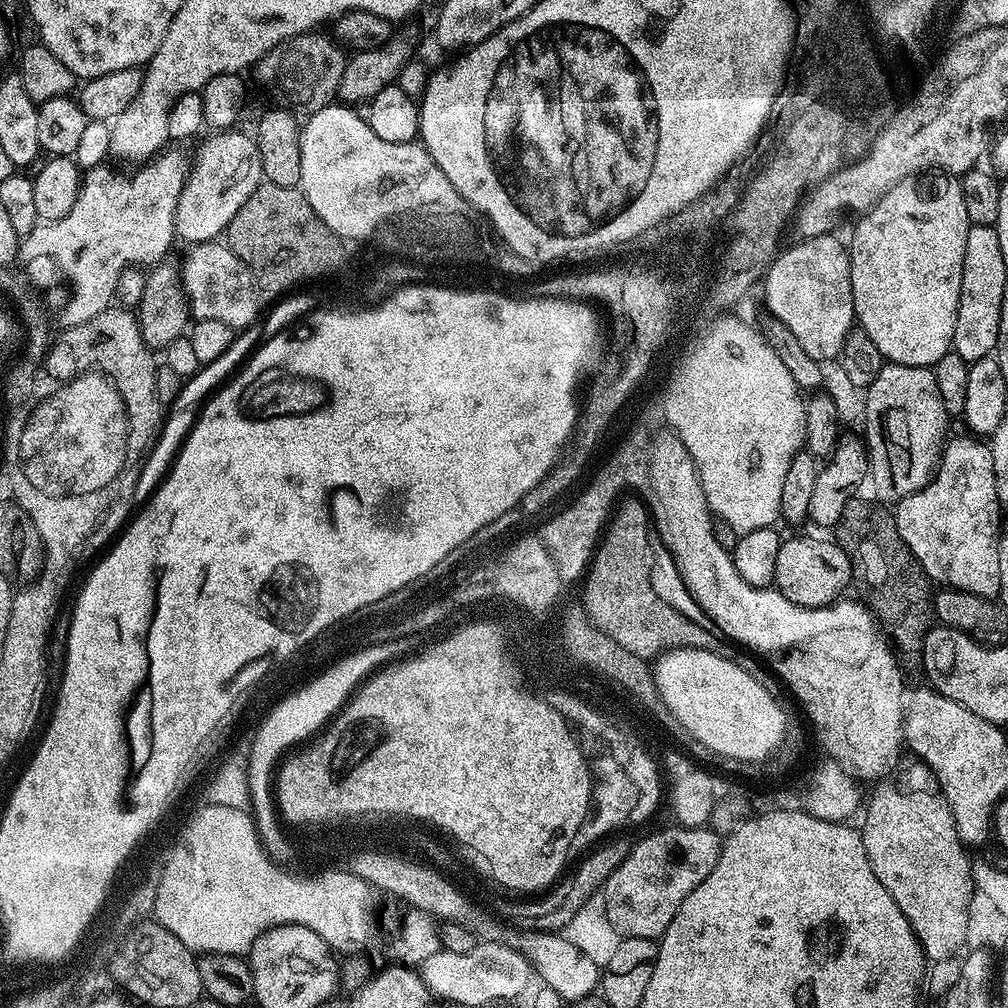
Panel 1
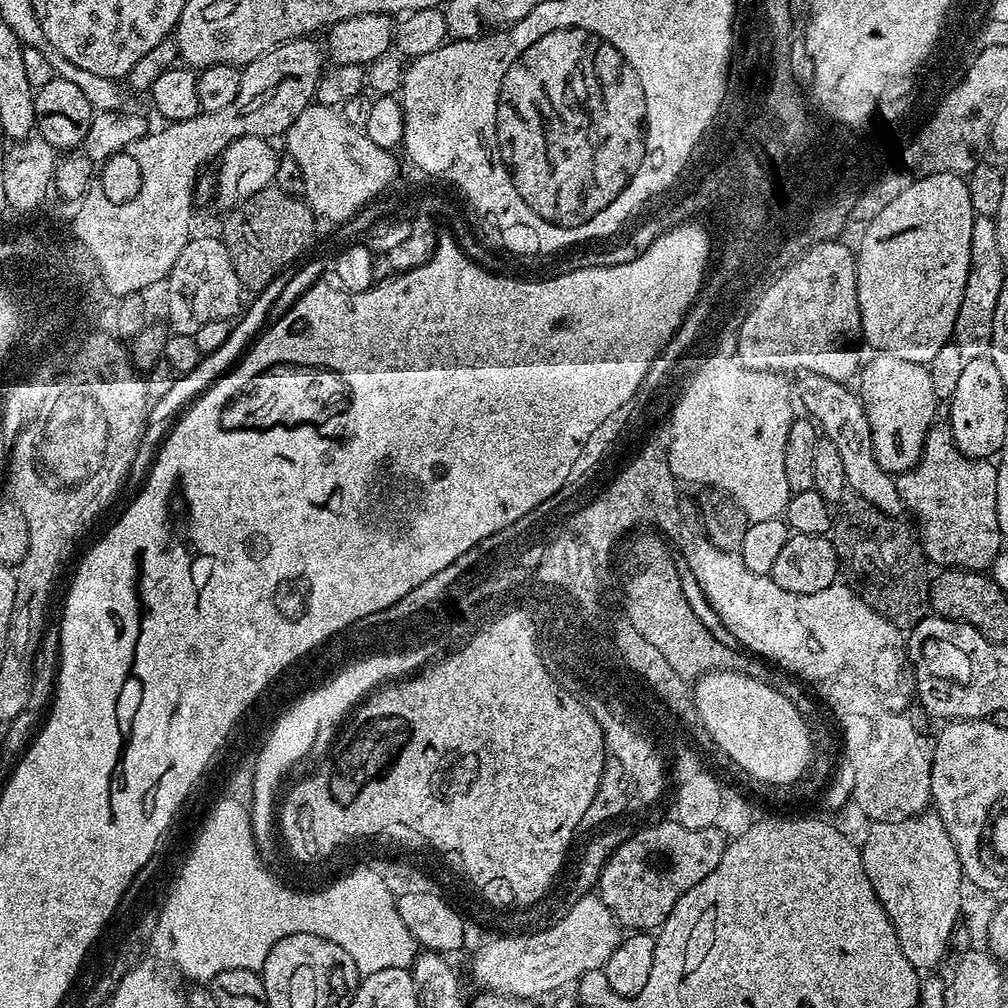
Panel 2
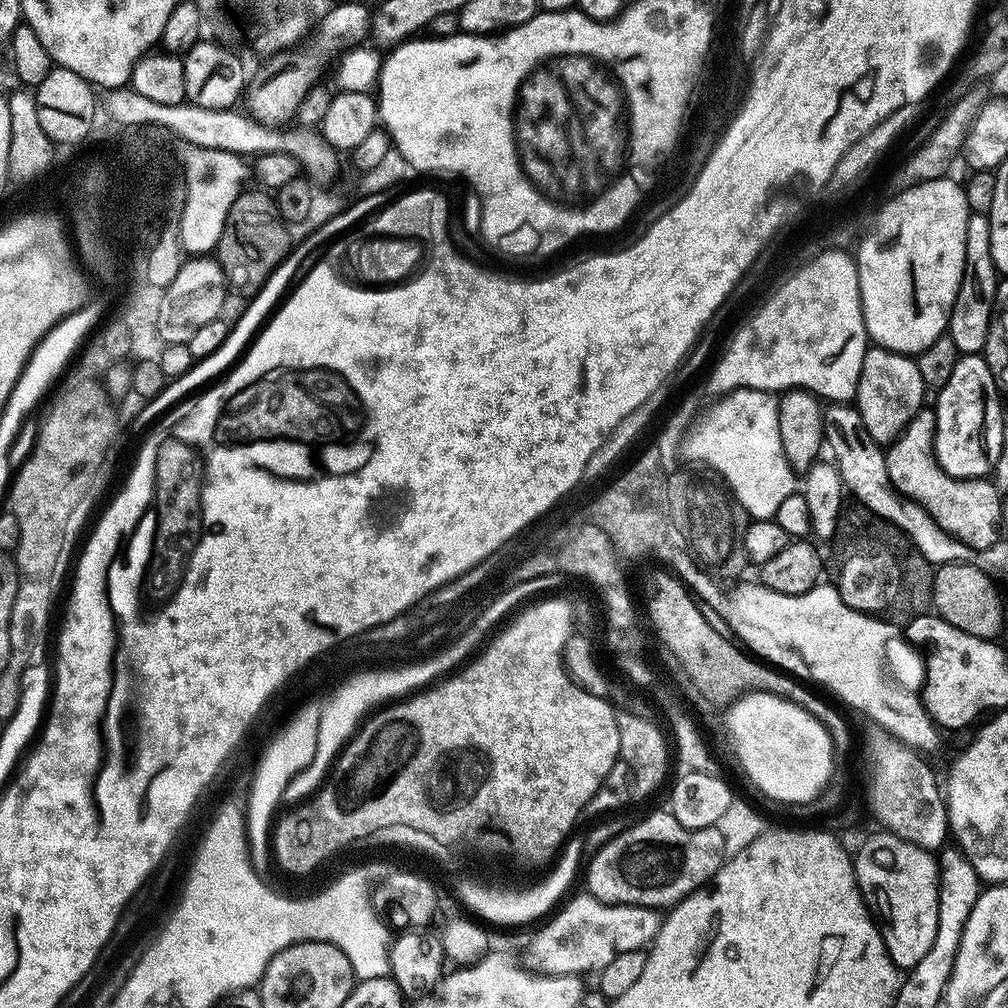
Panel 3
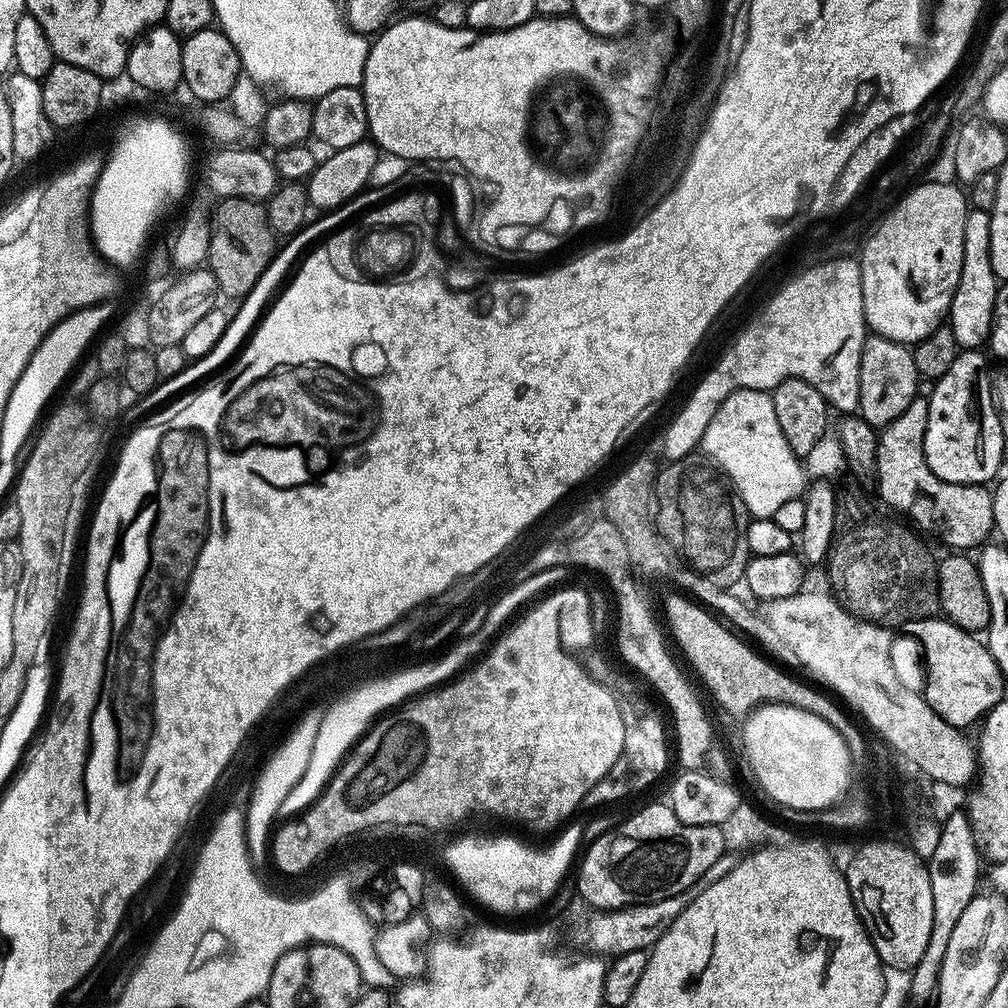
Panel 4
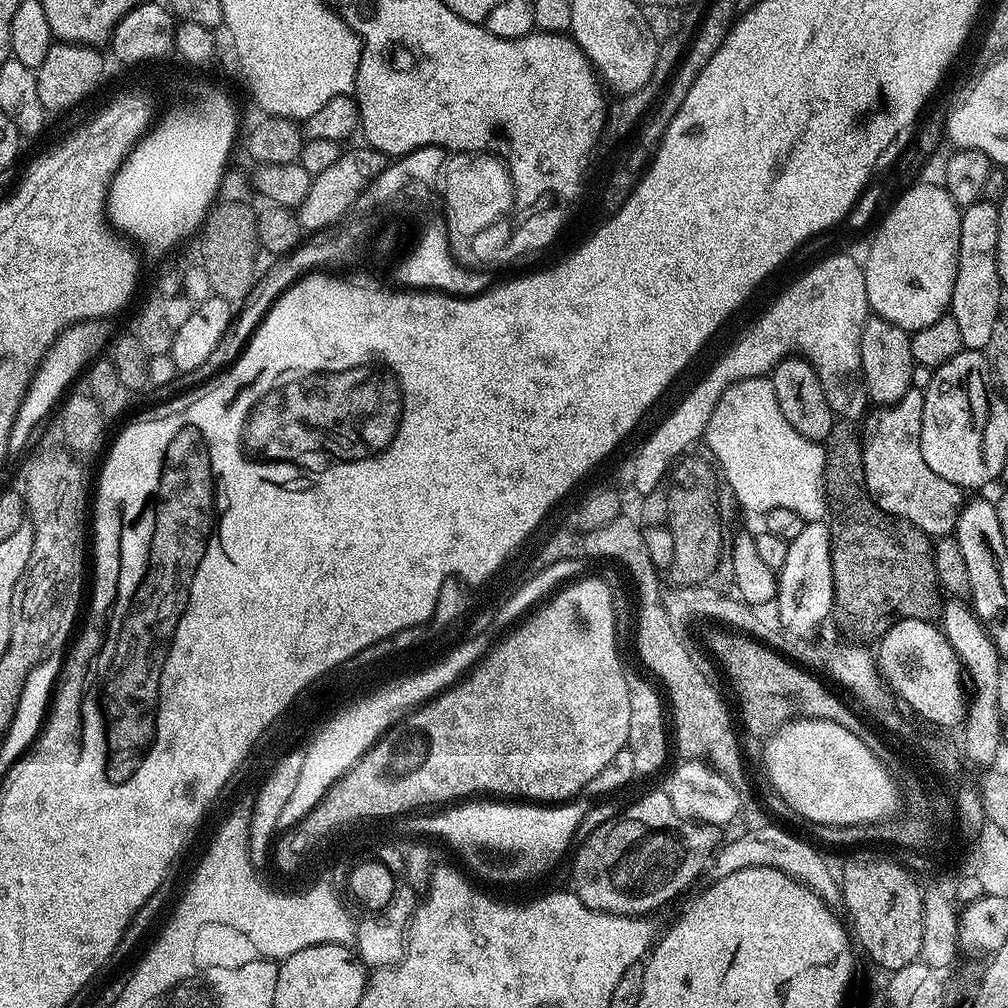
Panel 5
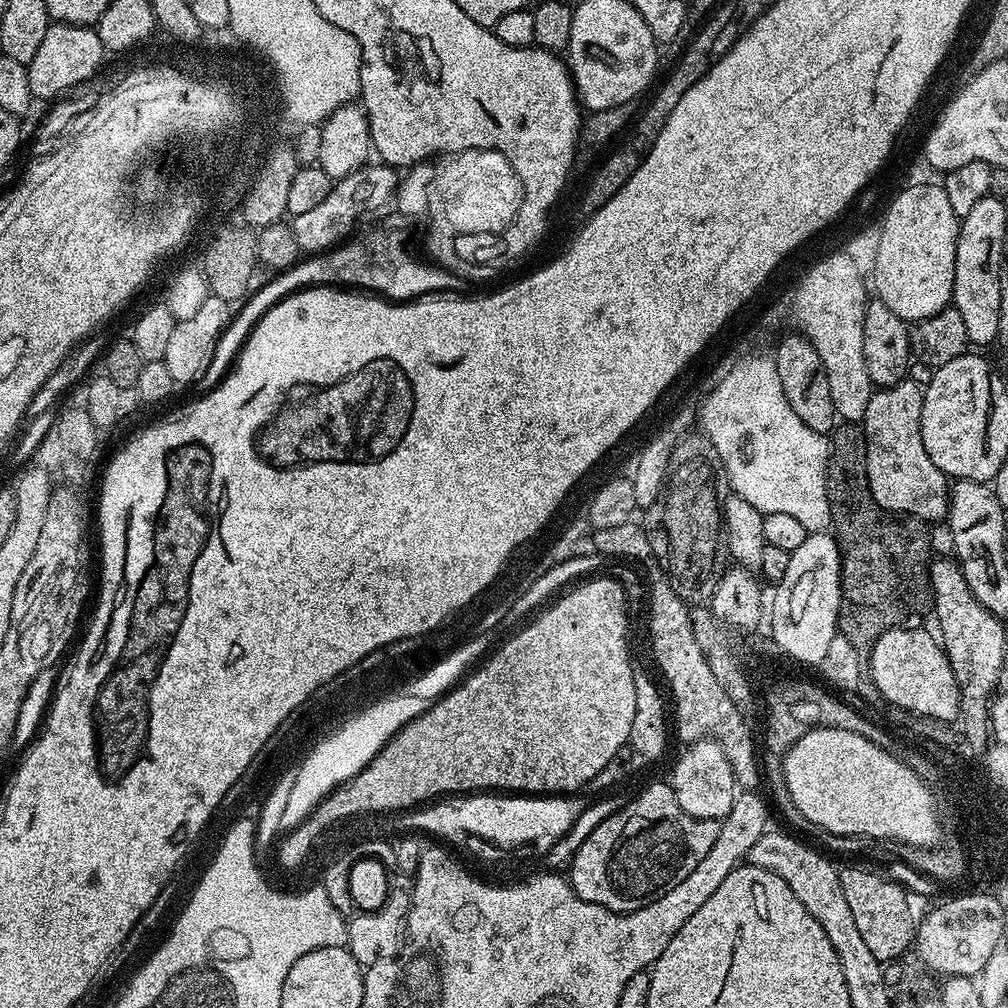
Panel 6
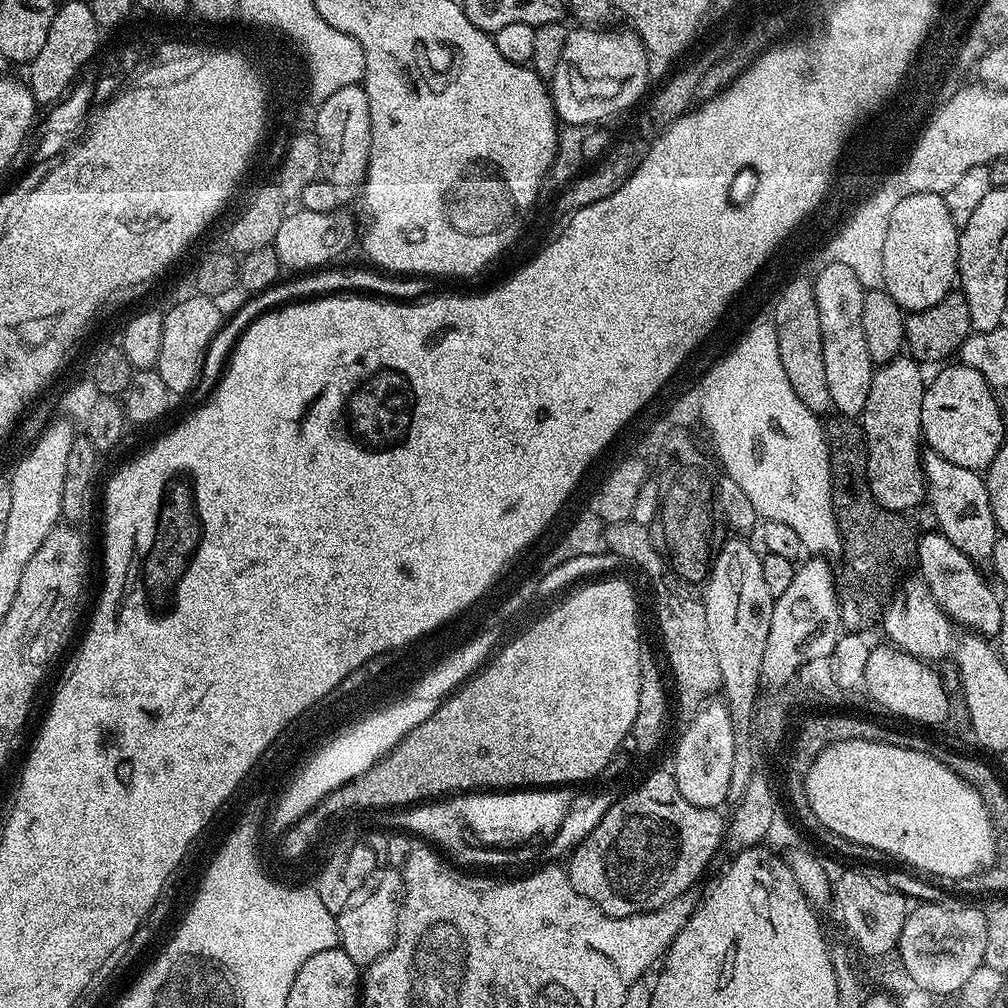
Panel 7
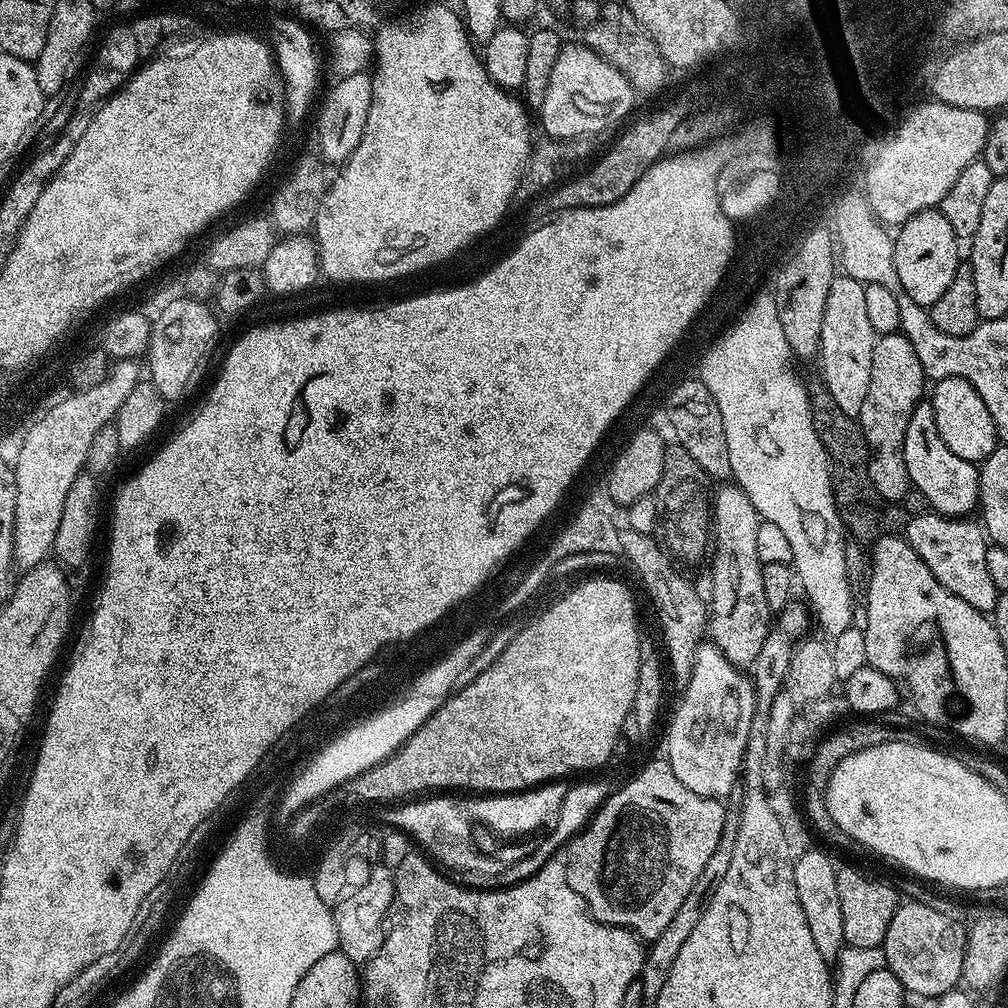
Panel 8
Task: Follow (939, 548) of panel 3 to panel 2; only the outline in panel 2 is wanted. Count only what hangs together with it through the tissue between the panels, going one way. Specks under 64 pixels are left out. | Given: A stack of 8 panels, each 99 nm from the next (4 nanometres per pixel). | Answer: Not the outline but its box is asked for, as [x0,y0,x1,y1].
[794,372,904,515]

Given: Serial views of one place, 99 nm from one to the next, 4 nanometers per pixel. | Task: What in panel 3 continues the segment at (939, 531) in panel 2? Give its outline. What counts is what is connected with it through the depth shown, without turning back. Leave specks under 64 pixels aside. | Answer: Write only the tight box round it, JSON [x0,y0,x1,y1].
[885,407,1002,549]

